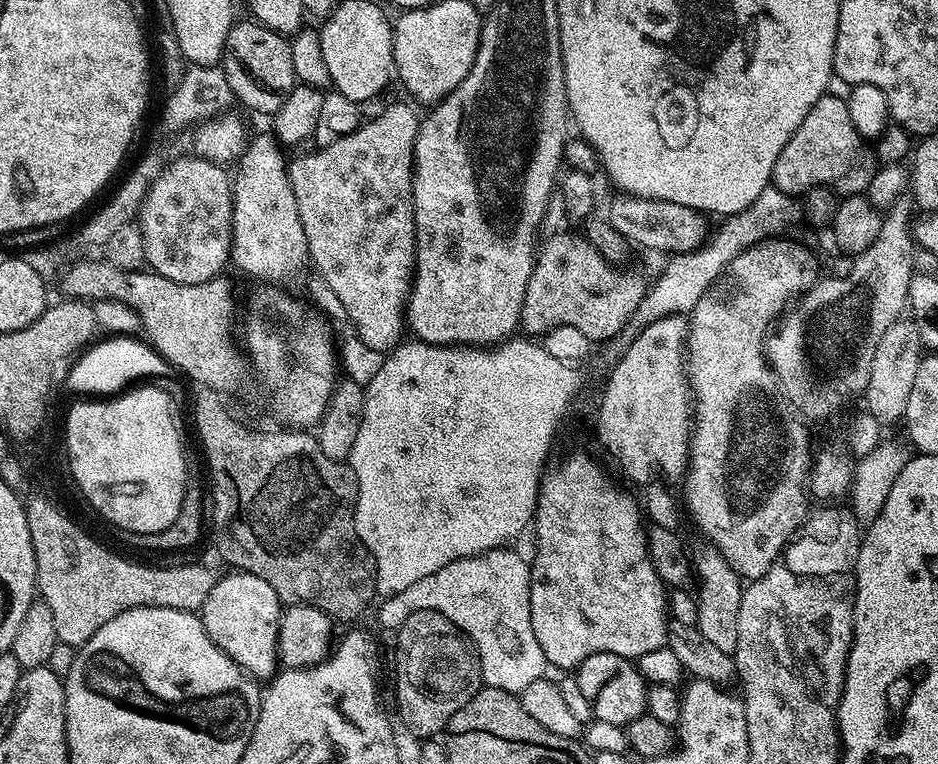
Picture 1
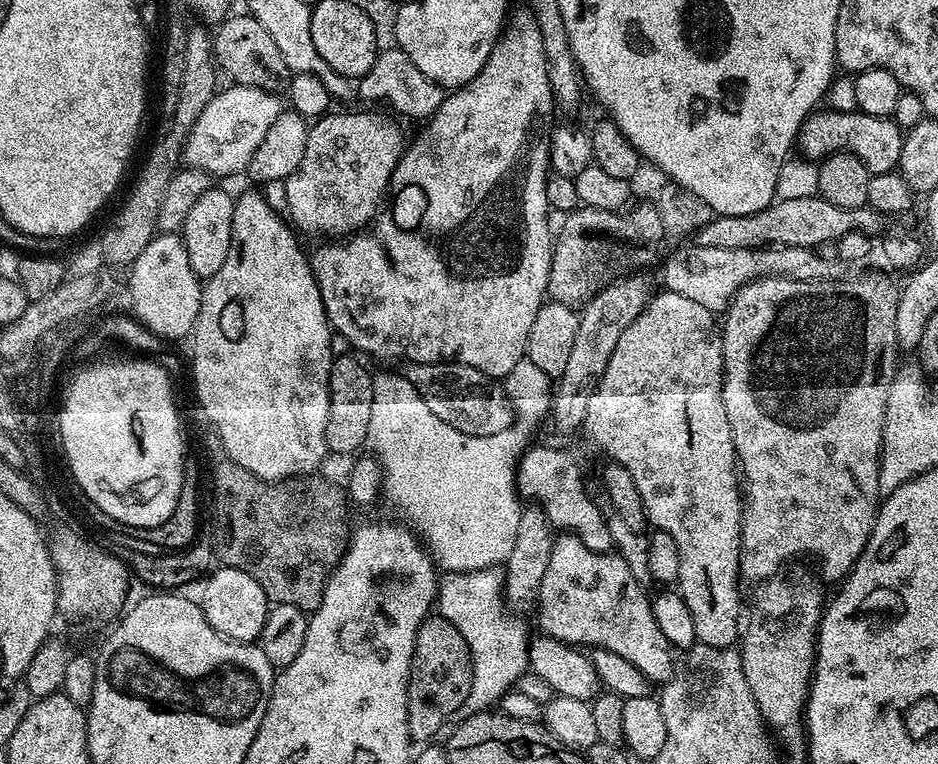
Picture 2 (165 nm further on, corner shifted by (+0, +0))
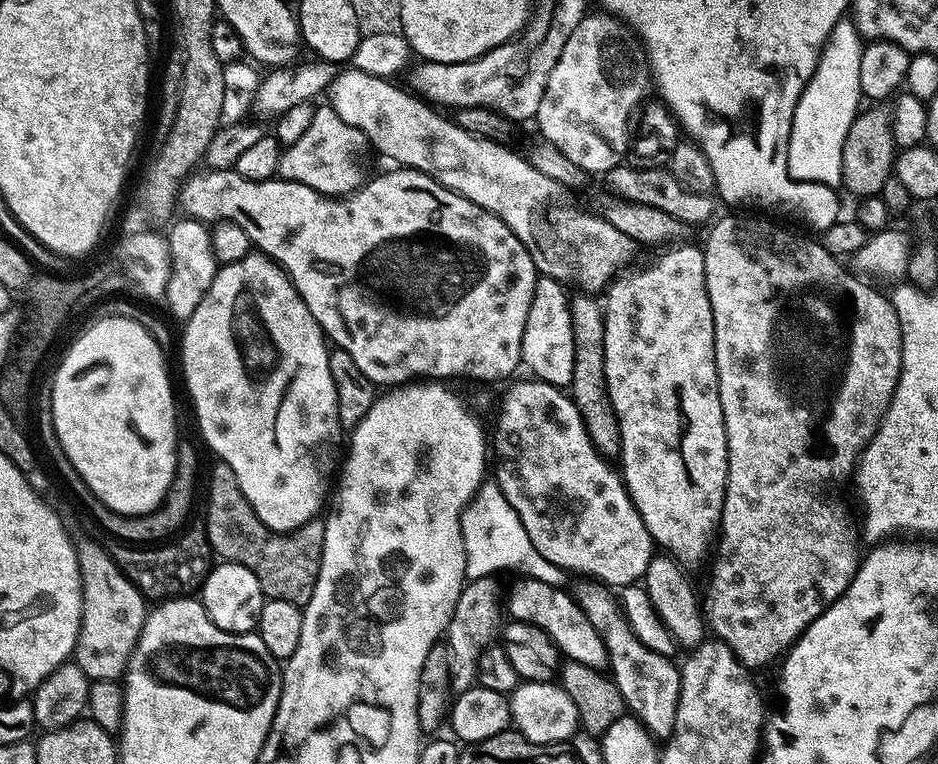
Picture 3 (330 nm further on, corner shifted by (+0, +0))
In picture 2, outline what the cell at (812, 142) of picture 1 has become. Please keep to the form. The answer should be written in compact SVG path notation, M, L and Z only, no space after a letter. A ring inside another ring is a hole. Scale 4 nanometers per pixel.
M817 110L804 121L804 127L800 129L798 137L798 148L810 155L812 158L823 158L833 156L836 152L849 152L860 159L873 176L897 171L902 158L902 146L904 145L905 129L896 125L896 121L886 116L871 116L862 111L837 112L833 110Z

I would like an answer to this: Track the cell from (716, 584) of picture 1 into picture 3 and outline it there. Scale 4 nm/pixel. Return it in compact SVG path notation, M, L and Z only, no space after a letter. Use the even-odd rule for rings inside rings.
M685 242L672 246L663 253L661 260L653 262L649 268L636 272L633 276L624 274L607 289L602 300L604 310L604 357L606 358L606 386L610 394L610 402L614 406L614 414L618 418L618 426L622 434L619 459L624 460L622 469L623 484L628 490L629 498L641 515L646 530L653 541L660 544L665 553L676 560L681 566L700 564L709 559L718 536L724 495L728 485L728 439L726 426L722 418L722 402L718 390L718 370L716 369L716 351L714 350L714 314L710 310L710 298L706 290L704 277L704 253L695 243Z

